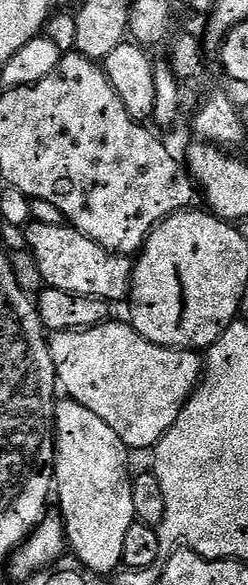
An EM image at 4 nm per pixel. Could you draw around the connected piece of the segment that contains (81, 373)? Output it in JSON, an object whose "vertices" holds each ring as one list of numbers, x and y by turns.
{"vertices":[[108,322,98,324,92,328,79,328,75,332,56,332,50,337,51,357,53,358,53,366,55,367,55,378,60,389,63,388,70,399,76,400,81,406,85,406,85,410,93,410,93,414,97,414,97,418,101,418,101,422,105,422,105,426,109,426,113,430,113,434,117,434,117,438,121,438,121,442,125,442,125,446,129,450,135,448,154,449,161,437,171,429,173,422,177,422,177,418,181,414,181,410,187,404,189,397,193,395,196,388,199,387,199,382,203,378,205,371,205,360,198,351,195,350,180,350,178,348,163,348,159,344,149,342,136,328,132,328,130,323,114,324]]}

